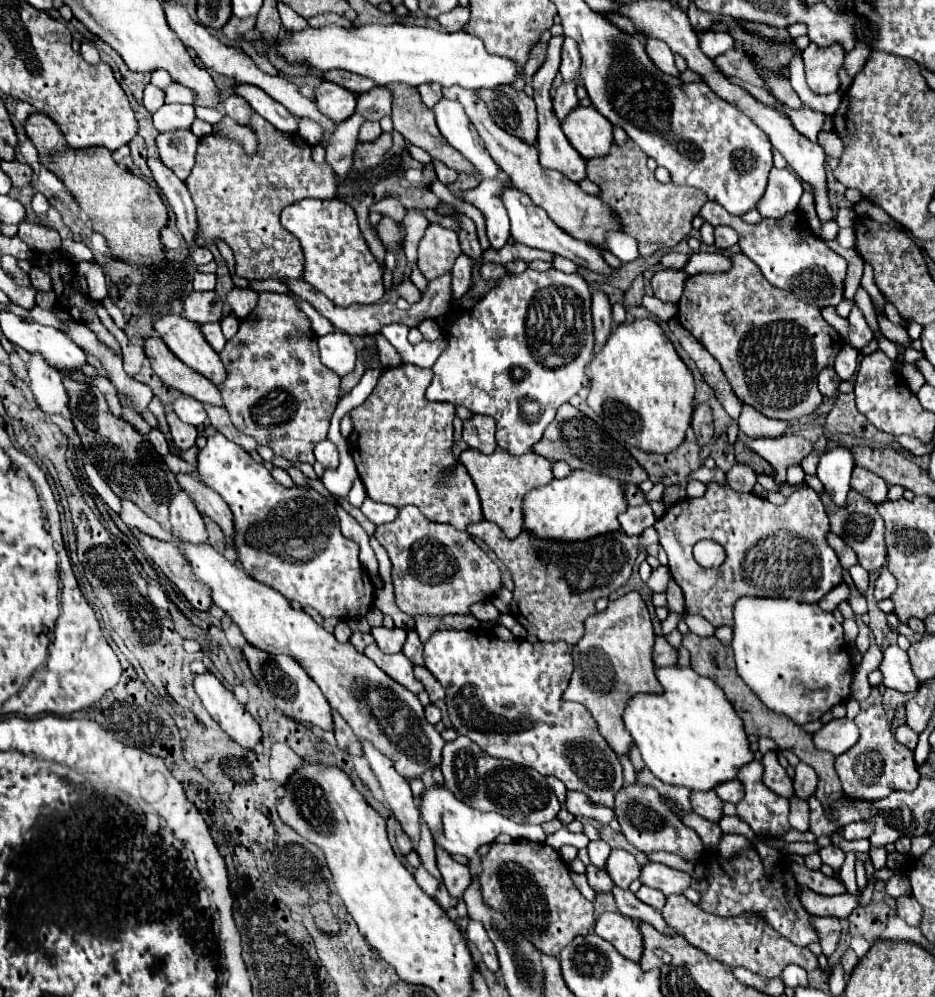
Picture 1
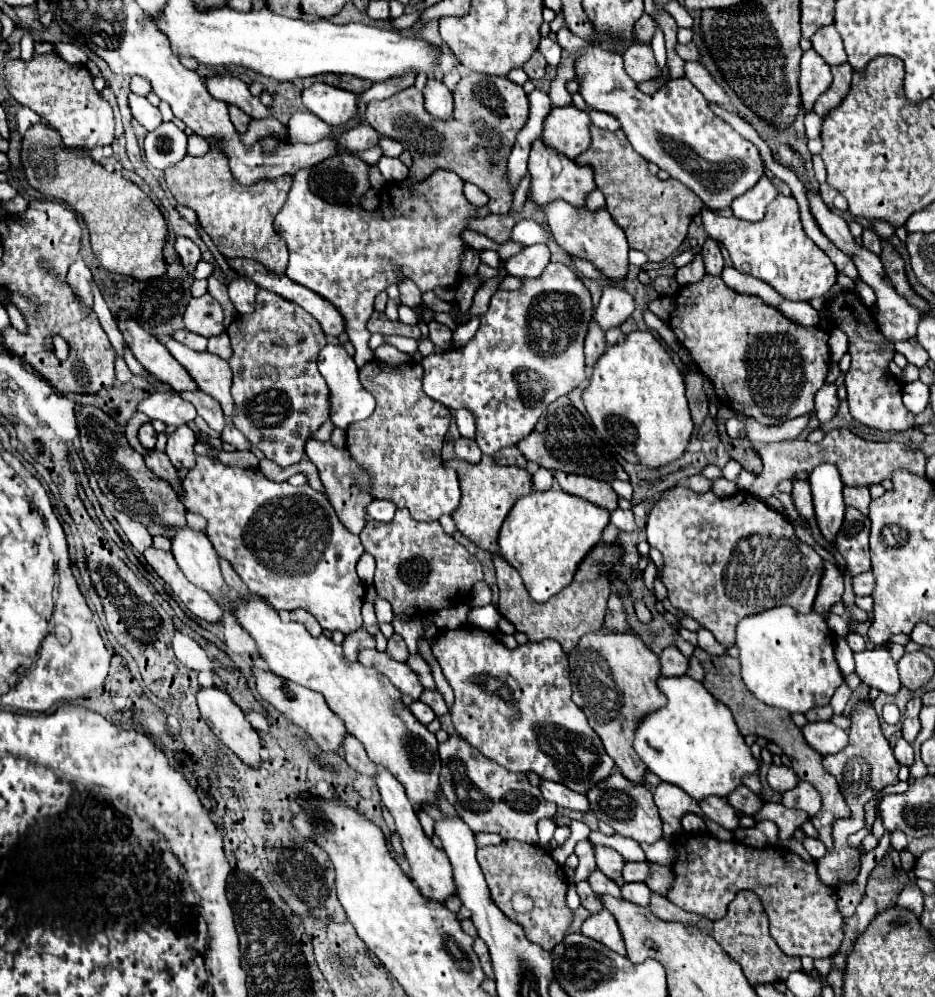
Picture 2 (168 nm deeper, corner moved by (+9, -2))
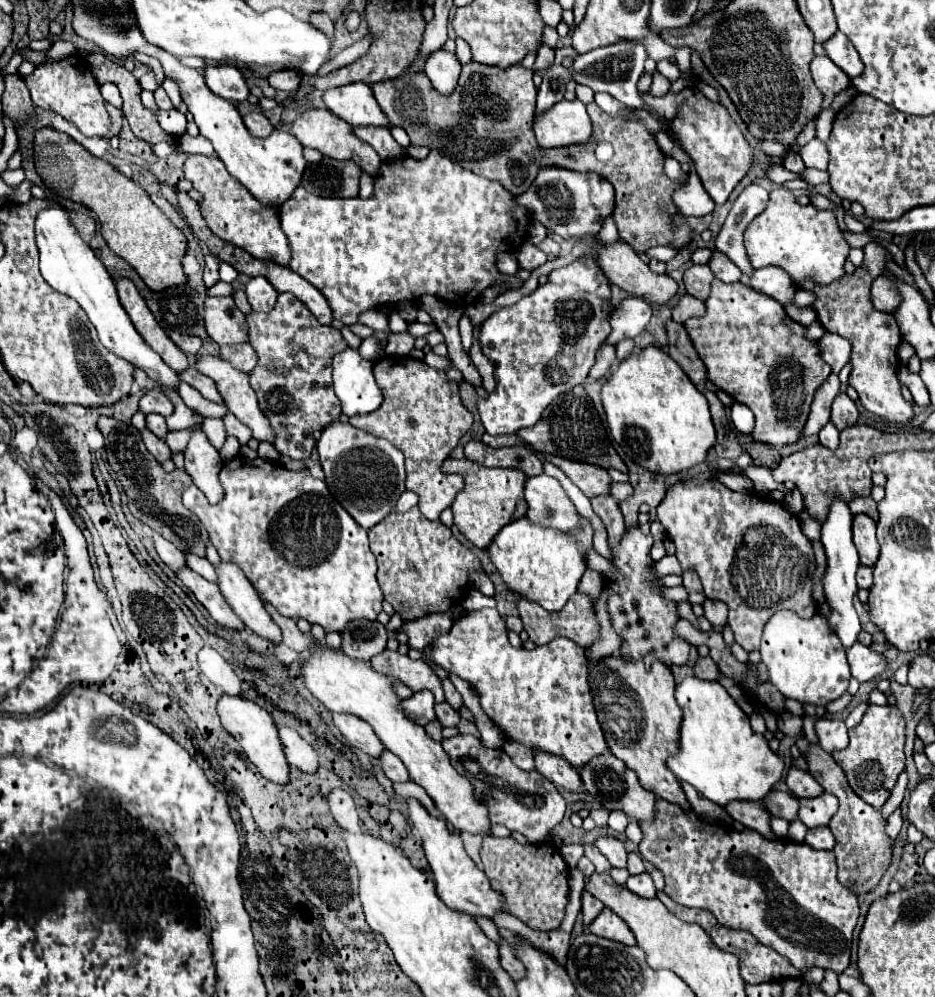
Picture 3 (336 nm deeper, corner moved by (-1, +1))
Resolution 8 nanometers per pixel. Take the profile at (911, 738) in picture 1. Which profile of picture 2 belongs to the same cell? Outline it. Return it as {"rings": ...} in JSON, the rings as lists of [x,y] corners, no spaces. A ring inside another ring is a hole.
{"rings":[[[904,738],[896,740],[894,756],[896,756],[896,760],[898,760],[900,764],[904,764],[904,766],[908,766],[908,768],[914,764],[914,750],[912,750],[912,746],[910,746]]]}

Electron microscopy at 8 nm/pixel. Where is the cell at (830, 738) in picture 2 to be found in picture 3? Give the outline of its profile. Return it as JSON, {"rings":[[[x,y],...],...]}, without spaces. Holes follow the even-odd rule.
{"rings":[[[818,719],[816,721],[816,735],[820,747],[828,753],[840,751],[848,745],[848,729],[842,719]]]}

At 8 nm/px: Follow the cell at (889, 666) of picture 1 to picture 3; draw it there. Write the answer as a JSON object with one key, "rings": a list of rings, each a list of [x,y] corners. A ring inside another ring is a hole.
{"rings":[[[854,643],[850,651],[846,651],[846,655],[852,677],[856,677],[858,681],[872,681],[888,669],[888,659],[862,643]]]}

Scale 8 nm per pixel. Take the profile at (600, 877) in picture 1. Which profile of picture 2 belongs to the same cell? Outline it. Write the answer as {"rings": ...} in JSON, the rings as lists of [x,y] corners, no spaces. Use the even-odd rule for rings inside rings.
{"rings":[[[580,882],[580,884],[576,886],[576,890],[578,890],[578,896],[580,896],[580,904],[582,904],[590,914],[602,910],[600,900],[596,898],[596,894],[592,892],[592,888],[590,888],[588,882]]]}

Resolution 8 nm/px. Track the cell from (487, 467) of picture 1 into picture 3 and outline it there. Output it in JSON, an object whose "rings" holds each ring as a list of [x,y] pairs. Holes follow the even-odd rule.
{"rings":[[[446,459],[442,465],[444,473],[460,473],[466,481],[466,487],[452,503],[454,525],[466,535],[470,543],[480,549],[488,549],[500,529],[514,519],[520,519],[528,511],[528,503],[524,499],[526,475],[516,469],[488,469],[480,467],[470,459]]]}

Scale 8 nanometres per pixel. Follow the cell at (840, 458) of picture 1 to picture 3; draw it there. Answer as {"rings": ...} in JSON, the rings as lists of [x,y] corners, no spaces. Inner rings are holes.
{"rings":[[[836,497],[830,505],[828,517],[822,523],[822,539],[824,549],[826,549],[826,557],[828,557],[828,569],[824,573],[824,593],[828,599],[828,605],[832,609],[832,615],[828,617],[830,627],[836,631],[836,635],[840,637],[842,645],[846,649],[850,649],[850,645],[854,645],[858,641],[858,633],[860,633],[860,621],[856,615],[856,609],[852,605],[852,597],[858,591],[856,585],[856,571],[860,565],[858,559],[858,551],[852,543],[852,513],[848,509],[848,503],[842,497]]]}

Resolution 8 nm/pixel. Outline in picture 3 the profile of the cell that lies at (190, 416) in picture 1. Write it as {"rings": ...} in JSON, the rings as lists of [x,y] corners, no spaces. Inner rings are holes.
{"rings":[[[150,389],[150,391],[140,399],[140,409],[142,409],[146,415],[148,415],[148,413],[158,413],[158,415],[168,417],[168,415],[174,413],[172,401],[170,401],[164,393],[154,391],[154,389]]]}

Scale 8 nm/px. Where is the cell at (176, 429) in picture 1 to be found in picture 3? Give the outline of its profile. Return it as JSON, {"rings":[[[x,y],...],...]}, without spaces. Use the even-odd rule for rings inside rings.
{"rings":[[[200,427],[192,431],[188,447],[184,449],[184,467],[190,473],[194,485],[204,491],[210,503],[218,503],[222,499],[222,485],[218,483],[222,457],[210,445],[208,437]]]}

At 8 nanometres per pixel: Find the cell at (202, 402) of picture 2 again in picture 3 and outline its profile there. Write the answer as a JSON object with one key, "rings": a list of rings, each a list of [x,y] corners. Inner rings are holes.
{"rings":[[[194,367],[186,369],[186,373],[180,373],[180,379],[182,379],[182,381],[186,381],[188,385],[192,385],[192,387],[194,387],[202,397],[206,397],[208,401],[218,403],[218,405],[224,405],[222,395],[220,395],[220,393],[218,393],[218,389],[216,389],[216,383],[214,383],[214,381],[210,381],[206,375],[202,375],[202,373],[194,371]]]}

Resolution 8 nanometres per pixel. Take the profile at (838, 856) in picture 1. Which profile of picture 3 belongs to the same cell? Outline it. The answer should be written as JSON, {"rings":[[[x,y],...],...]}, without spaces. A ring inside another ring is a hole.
{"rings":[[[814,827],[814,829],[808,829],[808,835],[806,835],[806,845],[810,845],[812,849],[832,849],[836,845],[834,841],[834,835],[828,831],[828,827]]]}

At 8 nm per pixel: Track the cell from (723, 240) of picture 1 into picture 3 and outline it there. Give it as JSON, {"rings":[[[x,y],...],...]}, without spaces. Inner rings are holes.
{"rings":[[[714,251],[714,253],[712,253],[712,259],[710,259],[708,265],[710,265],[710,269],[714,271],[714,275],[716,275],[718,279],[722,279],[724,283],[740,281],[742,271],[740,271],[726,255],[722,255],[720,251]]]}

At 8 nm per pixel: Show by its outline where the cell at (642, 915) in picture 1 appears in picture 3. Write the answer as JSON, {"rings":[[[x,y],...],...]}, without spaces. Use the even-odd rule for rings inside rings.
{"rings":[[[584,845],[584,855],[594,863],[594,867],[596,867],[596,873],[610,873],[612,871],[612,867],[610,867],[610,863],[608,863],[608,859],[596,849],[596,847],[592,847],[592,845]]]}

